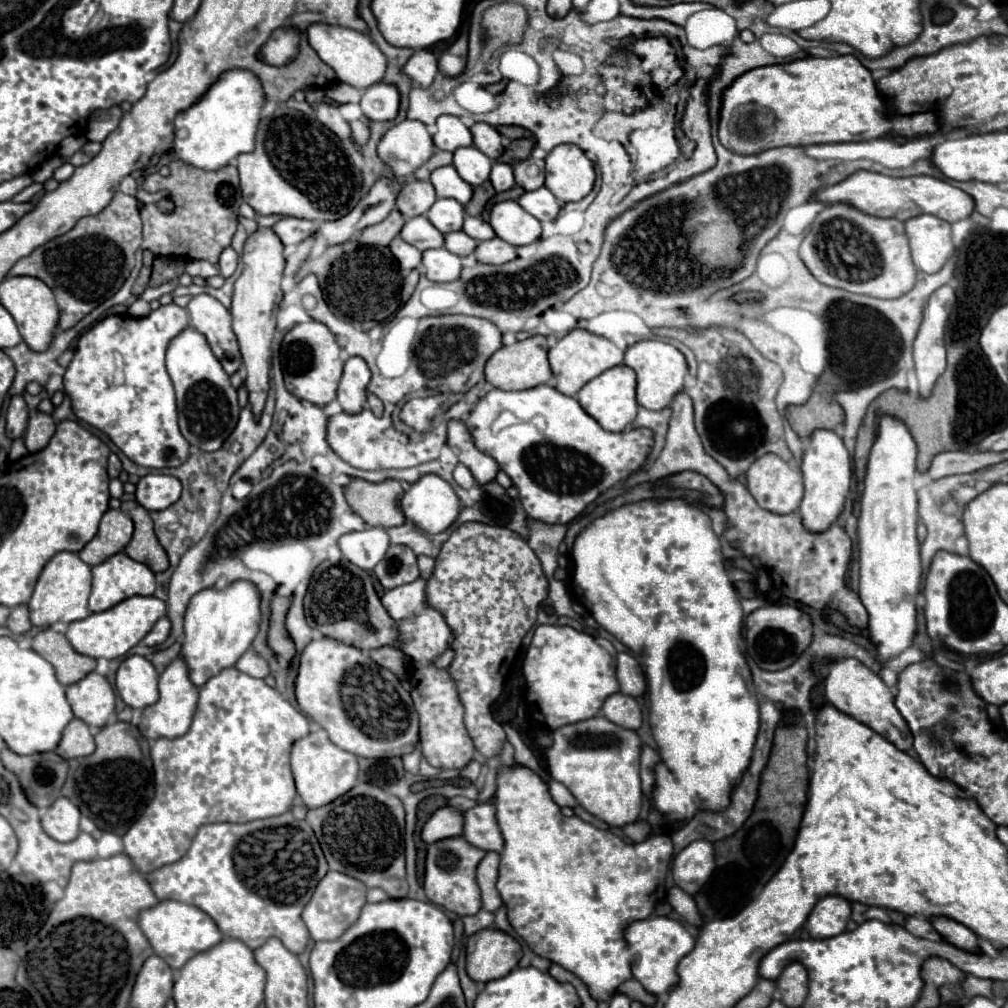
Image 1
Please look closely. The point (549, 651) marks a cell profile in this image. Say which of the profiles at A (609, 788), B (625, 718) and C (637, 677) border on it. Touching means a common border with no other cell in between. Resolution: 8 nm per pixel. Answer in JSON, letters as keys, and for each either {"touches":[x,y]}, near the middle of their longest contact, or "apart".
{"A":{"touches":[575,722]},"B":{"touches":[606,699]},"C":{"touches":[616,675]}}

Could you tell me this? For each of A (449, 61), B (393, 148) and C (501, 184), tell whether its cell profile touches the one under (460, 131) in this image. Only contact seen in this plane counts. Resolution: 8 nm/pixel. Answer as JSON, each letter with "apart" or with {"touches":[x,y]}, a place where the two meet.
{"A":"apart","B":{"touches":[431,140]},"C":"apart"}

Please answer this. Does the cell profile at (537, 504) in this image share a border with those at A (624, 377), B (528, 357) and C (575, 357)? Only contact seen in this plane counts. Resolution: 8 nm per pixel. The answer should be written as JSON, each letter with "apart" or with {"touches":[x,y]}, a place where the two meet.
{"A":{"touches":[596,420]},"B":{"touches":[525,388]},"C":{"touches":[562,392]}}

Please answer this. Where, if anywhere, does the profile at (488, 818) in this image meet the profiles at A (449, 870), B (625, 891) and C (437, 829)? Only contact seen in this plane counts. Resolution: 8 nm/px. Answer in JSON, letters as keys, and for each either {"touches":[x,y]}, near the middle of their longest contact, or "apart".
{"A":{"touches":[473,844]},"B":{"touches":[499,827]},"C":{"touches":[463,822]}}

